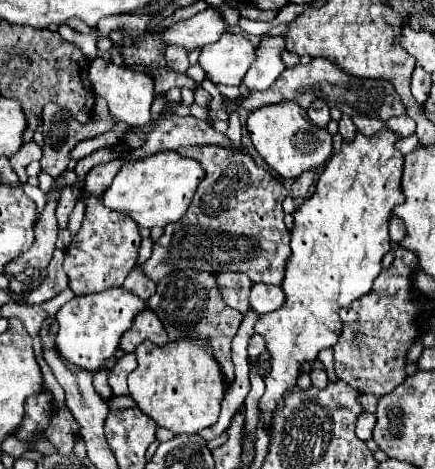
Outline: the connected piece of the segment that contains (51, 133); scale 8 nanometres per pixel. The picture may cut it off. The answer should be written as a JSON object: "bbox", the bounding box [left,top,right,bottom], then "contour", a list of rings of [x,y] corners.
{"bbox":[40,98,114,178],"contour":[[[98,98],[96,118],[90,120],[90,122],[86,122],[86,124],[76,122],[76,120],[74,120],[68,112],[64,112],[60,106],[56,106],[54,102],[48,102],[48,104],[44,106],[44,110],[42,110],[42,130],[44,130],[44,156],[42,156],[42,160],[40,160],[42,172],[50,174],[52,178],[60,176],[60,174],[66,170],[68,162],[70,162],[70,150],[72,150],[78,142],[88,140],[88,138],[94,138],[94,136],[100,136],[100,134],[106,134],[106,132],[110,132],[112,128],[114,128],[114,122],[112,122],[112,118],[110,118],[110,114],[108,114],[108,108],[106,108],[106,104],[104,104],[102,98]]]}

